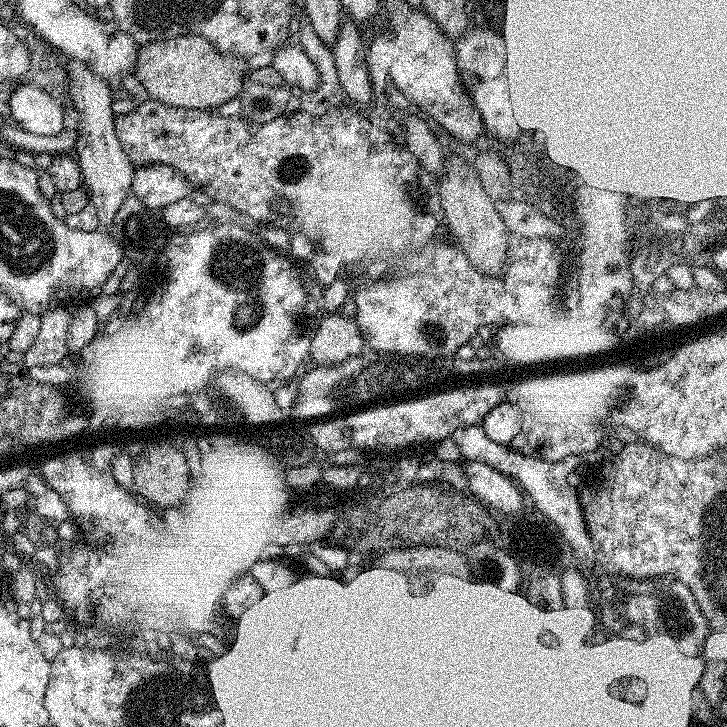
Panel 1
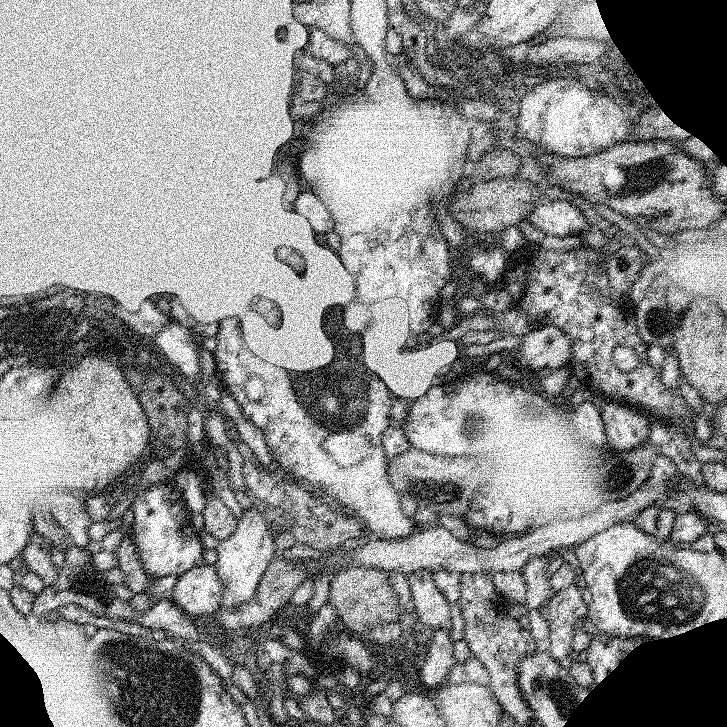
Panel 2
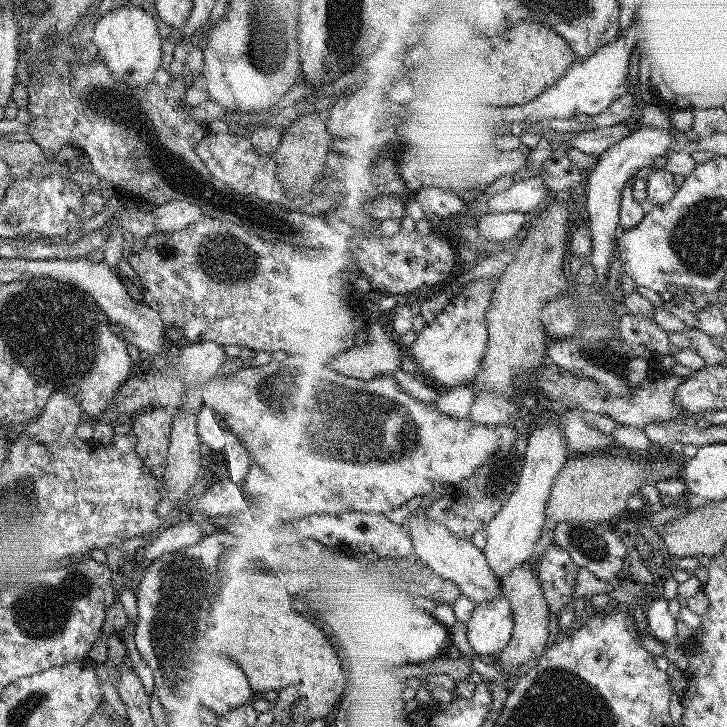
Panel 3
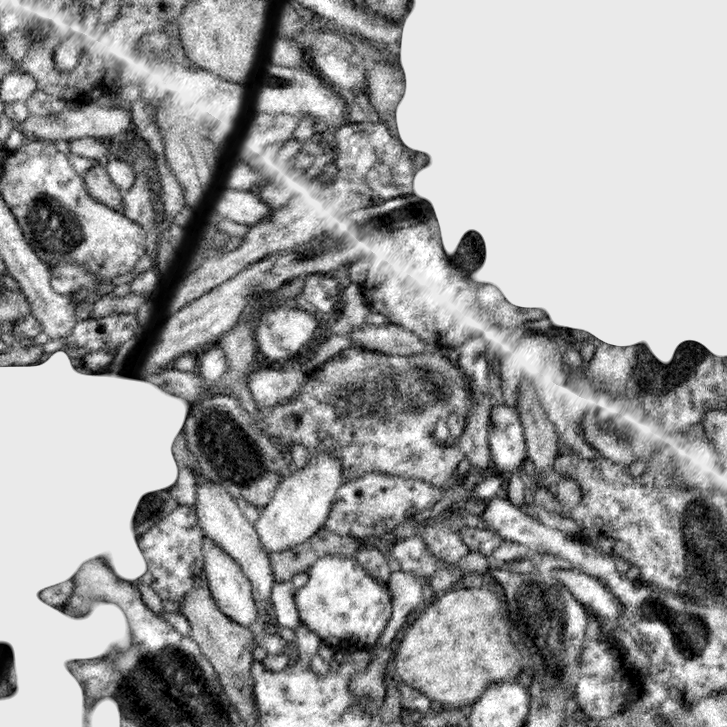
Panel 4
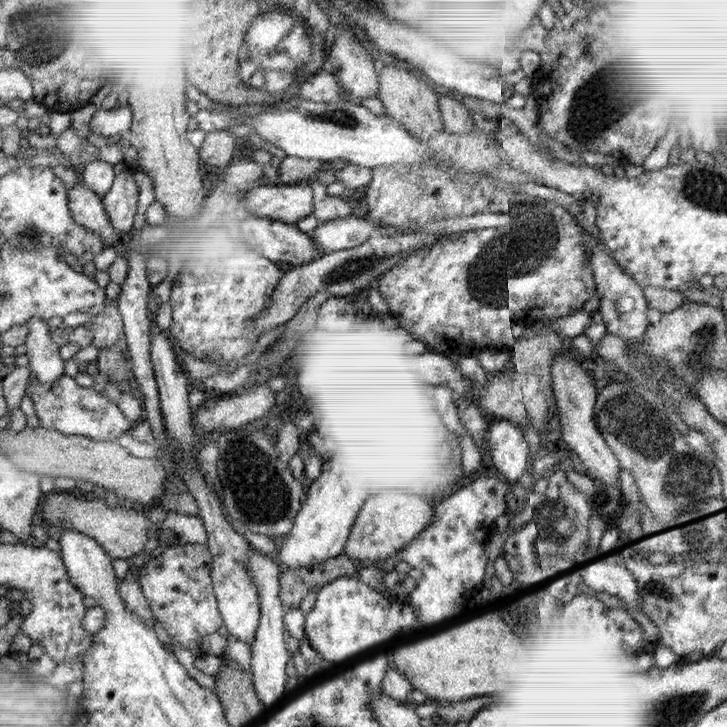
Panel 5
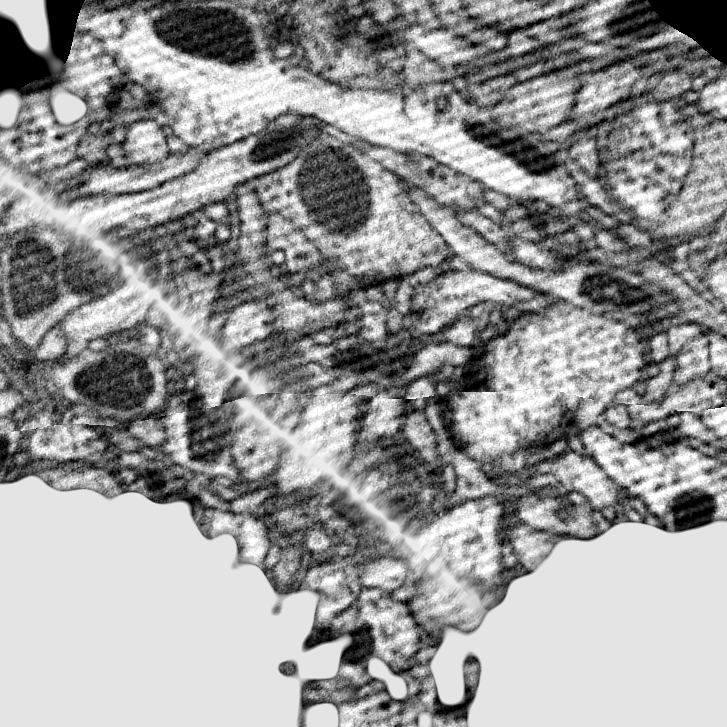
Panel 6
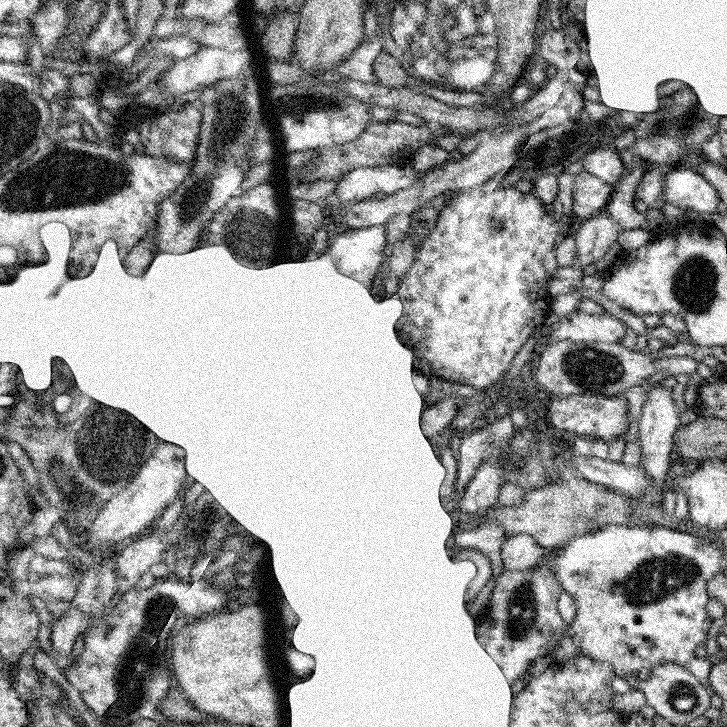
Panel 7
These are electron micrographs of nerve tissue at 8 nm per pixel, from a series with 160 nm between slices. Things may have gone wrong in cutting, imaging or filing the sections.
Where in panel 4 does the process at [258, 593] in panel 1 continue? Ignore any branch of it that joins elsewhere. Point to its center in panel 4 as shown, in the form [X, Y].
[231, 587]

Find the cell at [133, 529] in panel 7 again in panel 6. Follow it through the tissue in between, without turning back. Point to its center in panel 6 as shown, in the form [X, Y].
[123, 308]

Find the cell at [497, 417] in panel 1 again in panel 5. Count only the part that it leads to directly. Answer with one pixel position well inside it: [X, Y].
[508, 446]

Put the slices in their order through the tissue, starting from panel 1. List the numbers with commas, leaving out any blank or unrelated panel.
1, 2, 3, 4, 5, 6, 7

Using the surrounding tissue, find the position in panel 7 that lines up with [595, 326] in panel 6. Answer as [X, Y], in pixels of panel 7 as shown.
[487, 219]

